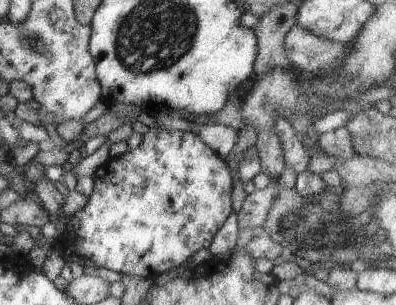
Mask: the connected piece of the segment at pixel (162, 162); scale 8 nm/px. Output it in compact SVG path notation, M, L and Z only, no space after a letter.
M158 126L149 128L148 132L143 134L143 140L137 148L128 150L119 157L109 158L103 165L96 168L92 175L94 179L94 190L89 196L89 202L82 210L78 210L74 217L74 230L76 230L75 252L96 266L102 266L108 270L114 270L122 274L130 274L130 276L140 276L154 280L162 272L174 270L181 265L186 265L198 250L201 248L209 248L216 232L224 224L224 221L232 214L232 174L225 159L218 156L216 152L212 152L207 144L204 144L194 133L183 133L180 131L164 130Z

